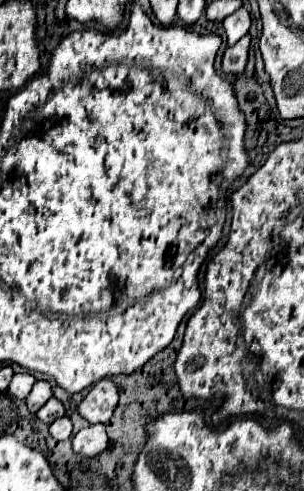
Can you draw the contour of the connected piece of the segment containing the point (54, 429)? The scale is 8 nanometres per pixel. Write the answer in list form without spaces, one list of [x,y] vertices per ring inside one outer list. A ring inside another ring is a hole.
[[[63,415],[61,419],[53,421],[49,425],[49,435],[55,439],[55,441],[65,441],[71,437],[71,431],[73,431],[73,425],[71,425],[71,419],[67,415]]]

